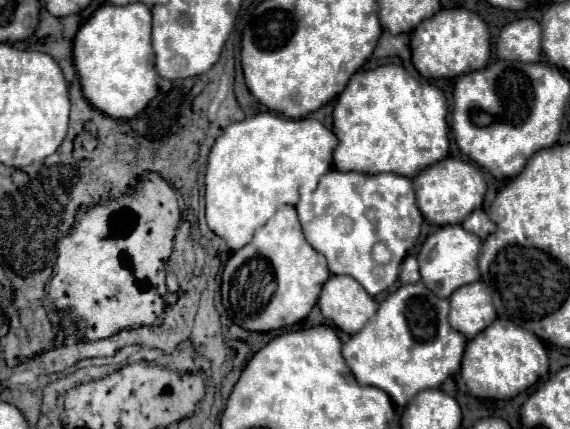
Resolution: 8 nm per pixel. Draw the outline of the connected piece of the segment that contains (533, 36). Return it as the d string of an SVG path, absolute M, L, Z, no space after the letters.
M519 18L505 24L495 42L501 60L539 62L541 60L541 26L533 18Z

